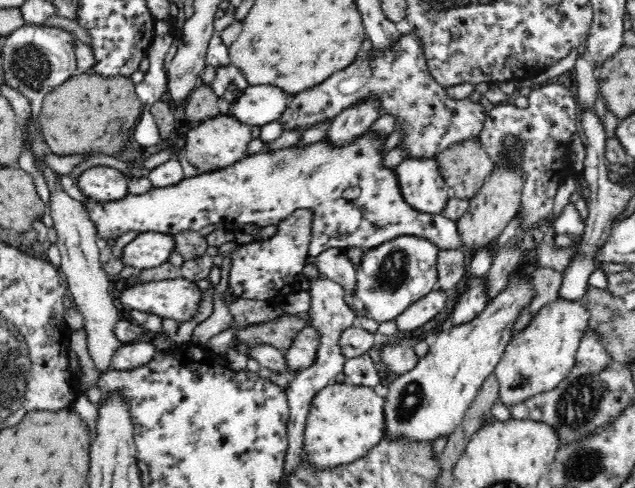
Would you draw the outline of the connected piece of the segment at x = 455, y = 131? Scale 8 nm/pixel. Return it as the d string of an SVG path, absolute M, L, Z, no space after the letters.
M402 35L392 51L377 53L374 49L374 52L377 55L375 60L356 60L312 89L293 95L279 119L284 129L301 127L304 131L319 121L334 119L360 98L378 96L382 102L380 115L393 113L397 116L397 125L404 128L402 141L409 144L408 156L434 158L453 143L478 138L483 130L486 111L479 102L470 102L468 98L450 100L446 96L445 88L430 76L420 40L415 35Z

